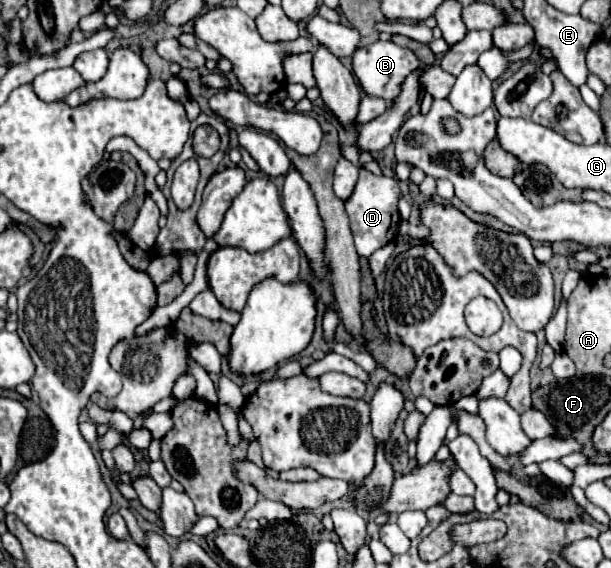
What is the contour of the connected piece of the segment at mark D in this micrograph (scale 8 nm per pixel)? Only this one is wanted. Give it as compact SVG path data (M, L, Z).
M359 167L359 181L351 197L345 201L345 211L351 219L355 247L361 253L361 257L371 257L373 251L387 245L389 241L395 241L401 223L401 217L397 213L397 199L399 199L399 185L393 177L385 177L385 175L377 177L365 167Z

